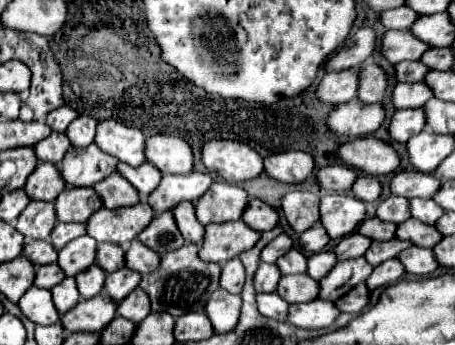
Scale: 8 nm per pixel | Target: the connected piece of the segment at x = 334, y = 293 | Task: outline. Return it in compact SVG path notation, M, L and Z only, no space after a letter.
M365 257L339 261L331 269L331 273L319 281L319 285L321 285L319 297L327 299L327 301L337 301L347 291L351 291L357 283L367 281L371 271L373 271L373 265L369 265L369 261L365 261Z

